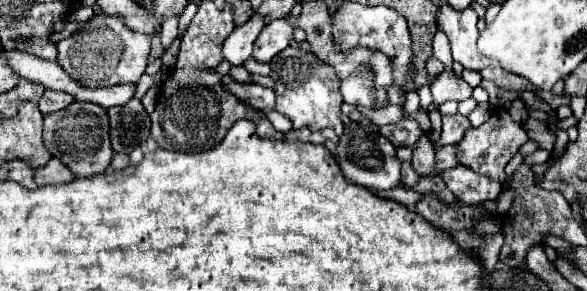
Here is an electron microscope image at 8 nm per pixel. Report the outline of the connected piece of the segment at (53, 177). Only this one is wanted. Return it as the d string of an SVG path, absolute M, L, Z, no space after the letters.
M52 158L46 166L36 168L36 174L34 174L34 180L38 186L66 184L66 182L72 182L74 178L76 178L76 174L68 166L64 166L58 158Z

